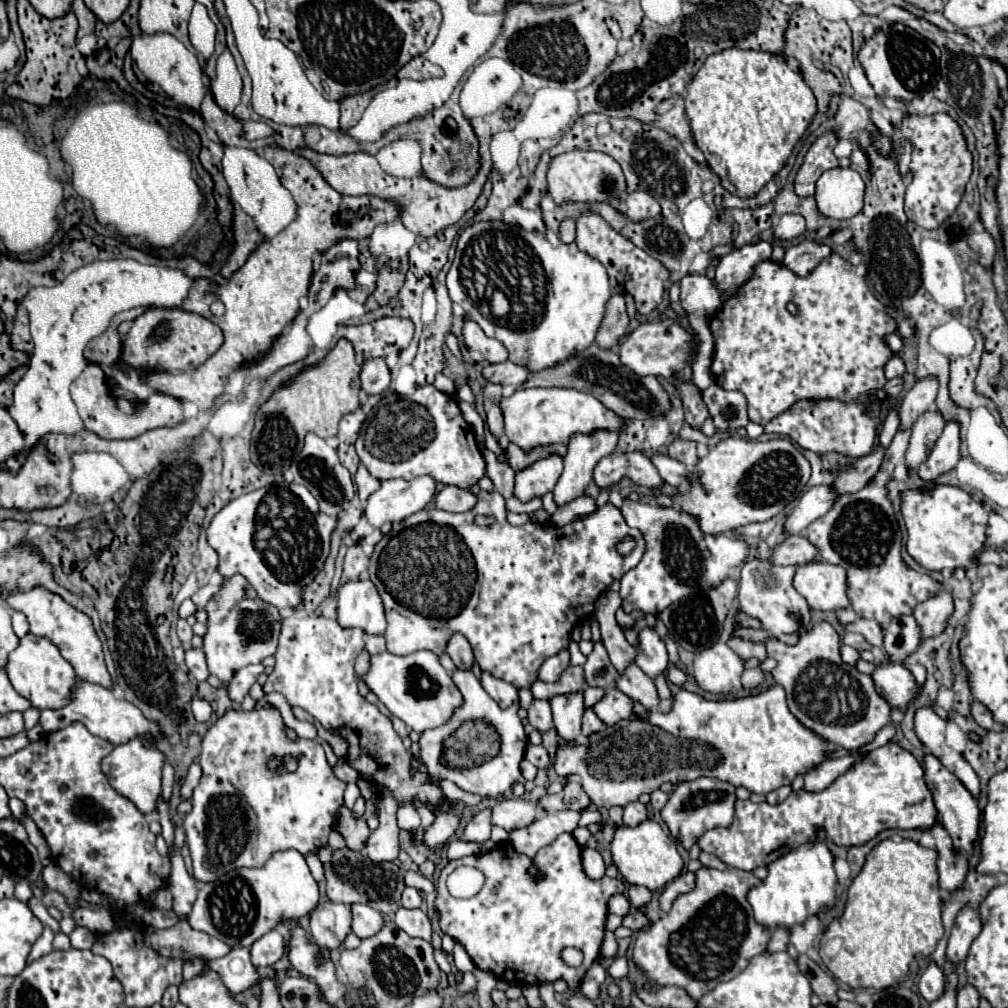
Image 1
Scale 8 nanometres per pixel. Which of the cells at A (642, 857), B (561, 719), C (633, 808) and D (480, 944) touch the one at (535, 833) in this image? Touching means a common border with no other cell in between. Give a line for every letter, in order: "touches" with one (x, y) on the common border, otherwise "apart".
A: apart
B: apart
C: apart
D: touches (538, 849)

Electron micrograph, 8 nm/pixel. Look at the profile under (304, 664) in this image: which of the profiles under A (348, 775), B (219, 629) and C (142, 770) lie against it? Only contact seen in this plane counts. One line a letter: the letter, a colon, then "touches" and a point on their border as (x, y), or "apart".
A: touches (352, 767)
B: touches (279, 635)
C: apart

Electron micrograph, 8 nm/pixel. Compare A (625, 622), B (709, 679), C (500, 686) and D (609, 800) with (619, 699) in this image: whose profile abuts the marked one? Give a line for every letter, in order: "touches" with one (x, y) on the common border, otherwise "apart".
A: apart
B: apart
C: apart
D: touches (616, 723)

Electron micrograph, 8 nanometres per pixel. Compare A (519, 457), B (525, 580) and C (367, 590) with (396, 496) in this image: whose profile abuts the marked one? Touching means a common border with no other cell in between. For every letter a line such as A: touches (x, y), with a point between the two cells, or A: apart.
A: apart
B: touches (411, 514)
C: apart

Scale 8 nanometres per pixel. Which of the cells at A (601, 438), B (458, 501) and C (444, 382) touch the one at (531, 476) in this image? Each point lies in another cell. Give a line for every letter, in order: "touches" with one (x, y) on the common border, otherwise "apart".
A: touches (560, 475)
B: apart
C: apart

